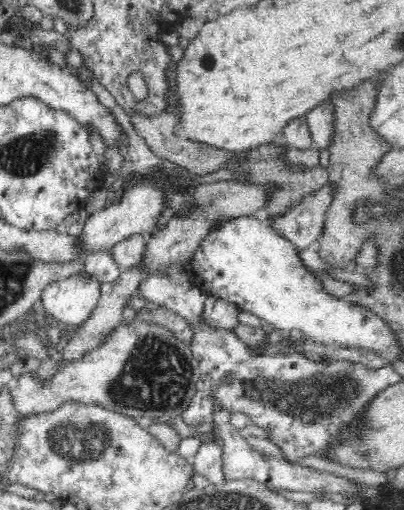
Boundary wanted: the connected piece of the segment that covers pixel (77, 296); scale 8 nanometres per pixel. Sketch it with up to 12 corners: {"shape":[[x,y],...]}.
{"shape":[[89,273],[38,296],[55,324],[83,324],[105,287]]}

